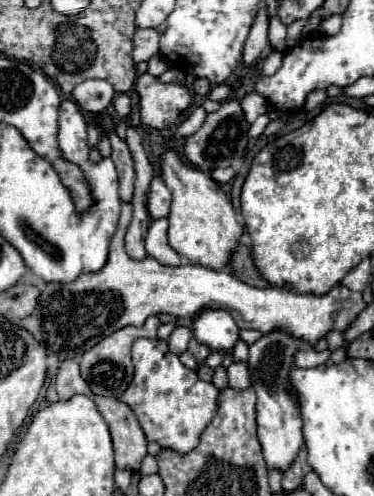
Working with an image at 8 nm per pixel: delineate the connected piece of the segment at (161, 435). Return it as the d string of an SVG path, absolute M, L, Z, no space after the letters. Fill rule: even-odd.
M136 339L132 345L132 363L134 379L120 395L120 401L132 409L146 439L176 453L190 453L196 449L202 431L216 415L220 391L214 383L202 381L196 371L184 367L178 355L170 353L164 339Z

